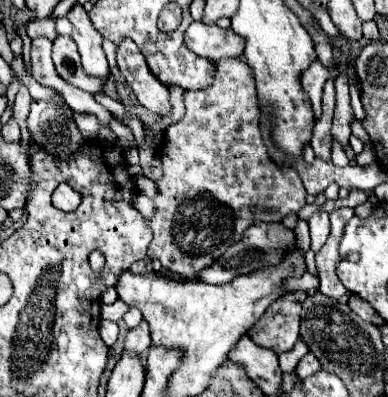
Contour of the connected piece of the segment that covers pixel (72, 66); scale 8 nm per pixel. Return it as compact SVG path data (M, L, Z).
M58 36L52 46L52 60L56 66L56 72L60 78L64 78L68 84L78 86L86 92L98 90L98 80L92 80L92 76L84 76L84 70L80 68L80 54L70 36Z

